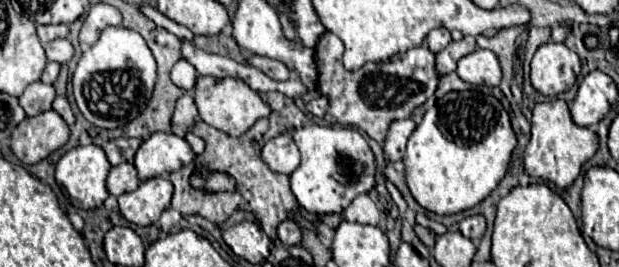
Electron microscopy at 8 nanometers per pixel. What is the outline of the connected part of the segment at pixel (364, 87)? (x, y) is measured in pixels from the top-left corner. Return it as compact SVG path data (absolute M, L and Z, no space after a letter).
M325 32L315 46L319 66L319 92L329 98L329 108L324 119L332 126L353 126L369 134L369 138L383 142L393 120L409 118L413 108L421 106L437 88L435 56L421 44L403 54L395 54L385 62L367 62L361 70L349 72L341 60L341 40Z

